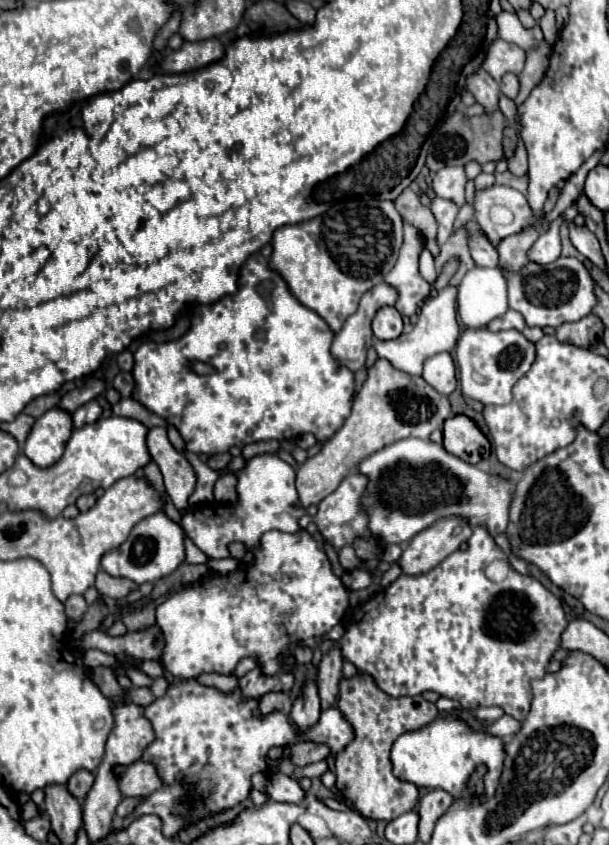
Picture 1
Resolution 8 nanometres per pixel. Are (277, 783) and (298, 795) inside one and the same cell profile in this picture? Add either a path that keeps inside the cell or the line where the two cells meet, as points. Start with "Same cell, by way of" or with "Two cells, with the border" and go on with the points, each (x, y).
Same cell, by way of (293, 788)

